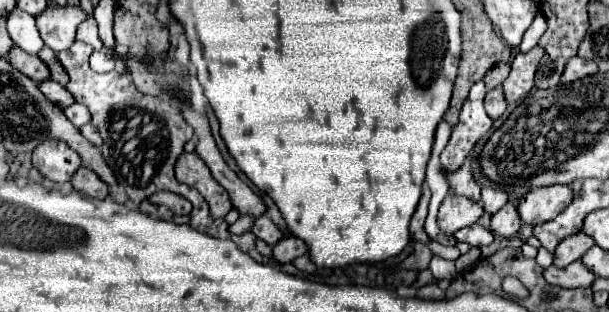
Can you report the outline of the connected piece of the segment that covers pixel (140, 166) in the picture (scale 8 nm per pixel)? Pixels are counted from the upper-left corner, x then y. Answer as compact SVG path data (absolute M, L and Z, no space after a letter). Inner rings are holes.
M75 41L71 49L57 53L57 57L71 77L65 89L73 93L77 103L87 105L87 109L91 111L91 123L99 129L103 137L103 157L111 167L113 175L117 177L117 183L123 185L127 197L133 203L141 203L143 199L149 199L155 191L161 189L179 193L193 203L191 227L217 239L235 239L229 233L229 225L225 219L213 219L209 215L209 205L201 197L201 193L195 187L179 183L173 175L173 165L183 153L183 145L193 137L193 129L185 123L179 109L171 105L169 97L139 93L127 73L95 73L89 67L91 51L93 49L89 45ZM127 123L133 123L133 129L129 129Z

